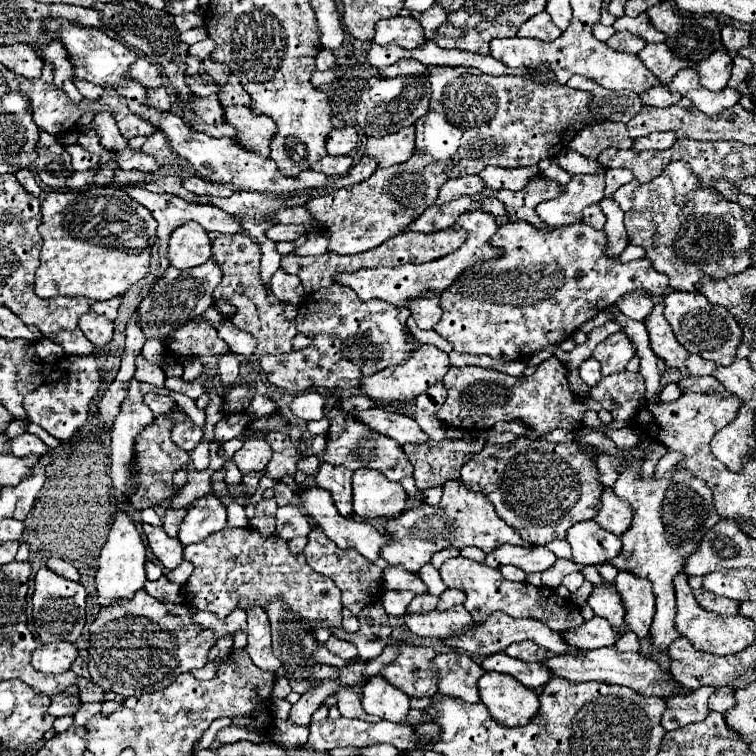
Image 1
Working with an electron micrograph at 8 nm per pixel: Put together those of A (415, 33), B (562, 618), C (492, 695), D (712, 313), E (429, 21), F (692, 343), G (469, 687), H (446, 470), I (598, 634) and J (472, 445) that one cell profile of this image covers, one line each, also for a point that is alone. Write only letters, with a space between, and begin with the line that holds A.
A
B
C
D F
E
G
H J
I

